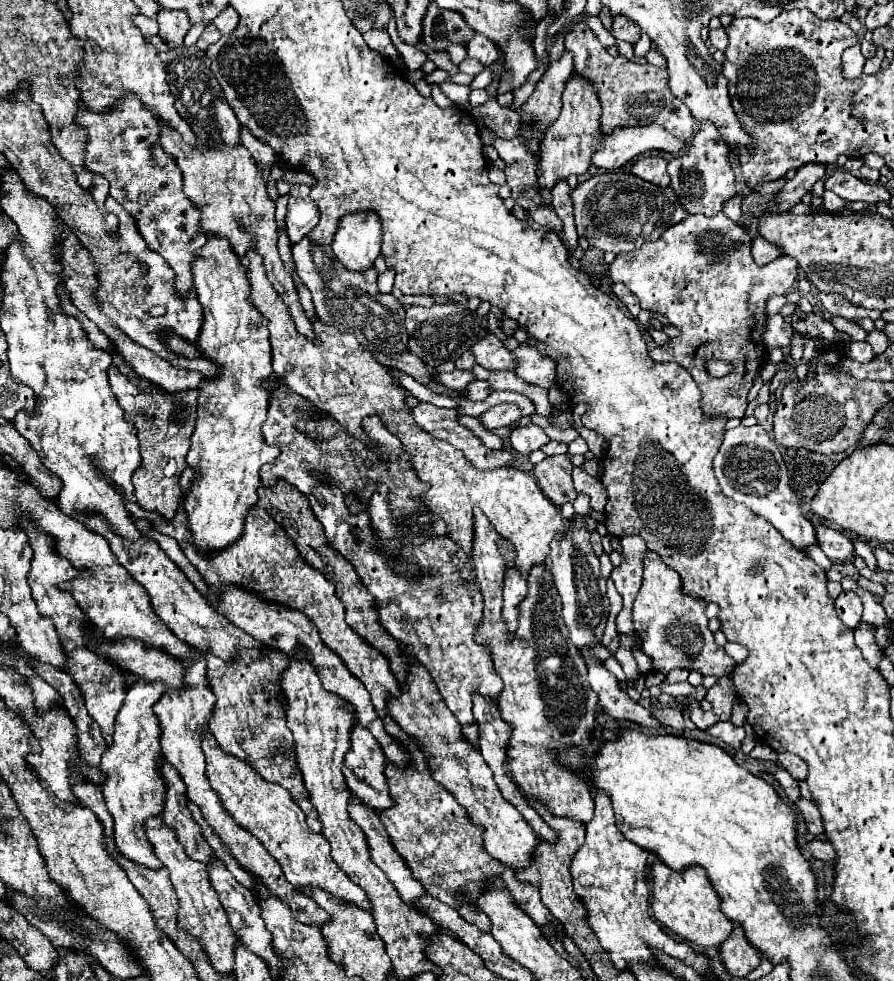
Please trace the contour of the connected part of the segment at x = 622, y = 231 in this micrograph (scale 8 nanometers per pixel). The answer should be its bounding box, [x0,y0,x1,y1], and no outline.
[571,172,687,254]

